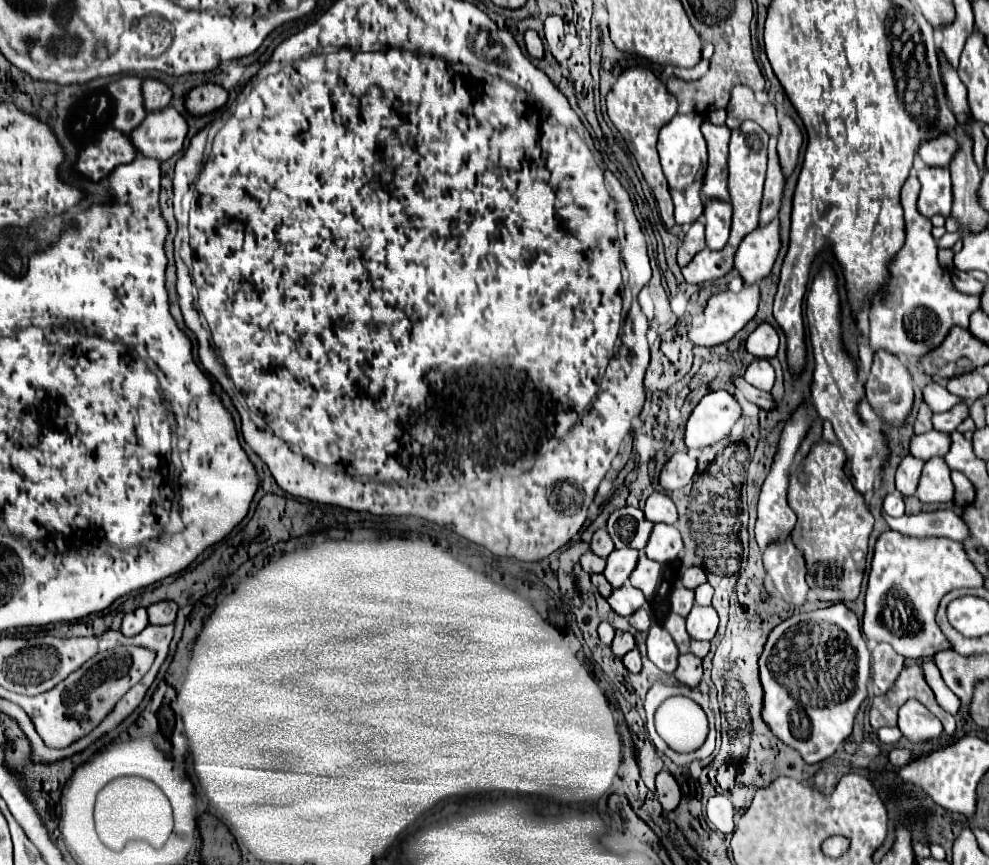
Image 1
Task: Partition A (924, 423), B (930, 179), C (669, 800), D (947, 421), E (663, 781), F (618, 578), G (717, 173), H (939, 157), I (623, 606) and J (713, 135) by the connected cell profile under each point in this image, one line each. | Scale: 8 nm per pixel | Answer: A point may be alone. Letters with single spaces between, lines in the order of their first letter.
A
B
C E
D
F
G J
H
I

